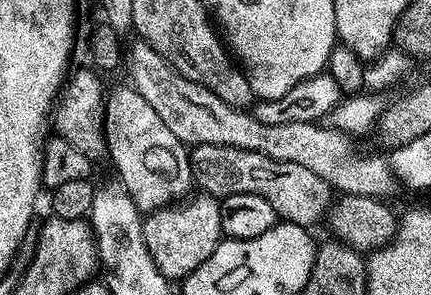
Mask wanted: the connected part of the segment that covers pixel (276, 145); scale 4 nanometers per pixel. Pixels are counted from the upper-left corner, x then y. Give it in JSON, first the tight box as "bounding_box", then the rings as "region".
{"bounding_box":[128,39,393,198],"region":[[[138,39],[135,42],[128,49],[132,87],[155,108],[156,115],[171,128],[172,135],[182,144],[188,147],[234,146],[256,151],[277,161],[297,163],[343,194],[379,198],[387,196],[388,189],[393,187],[393,170],[389,162],[376,155],[356,155],[352,147],[353,138],[348,134],[317,122],[260,123],[249,112],[234,109],[202,84],[192,83],[186,76],[177,73],[146,41]]]}

